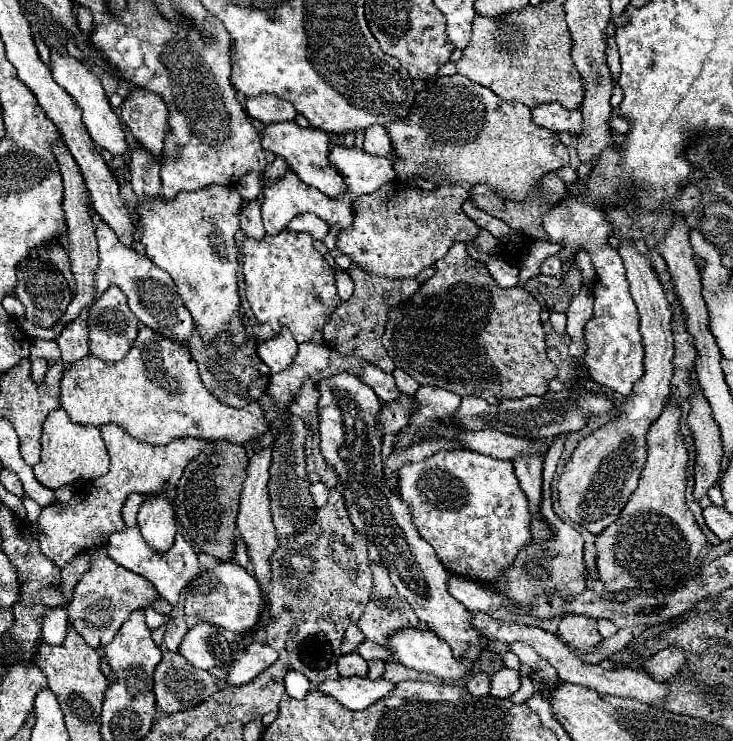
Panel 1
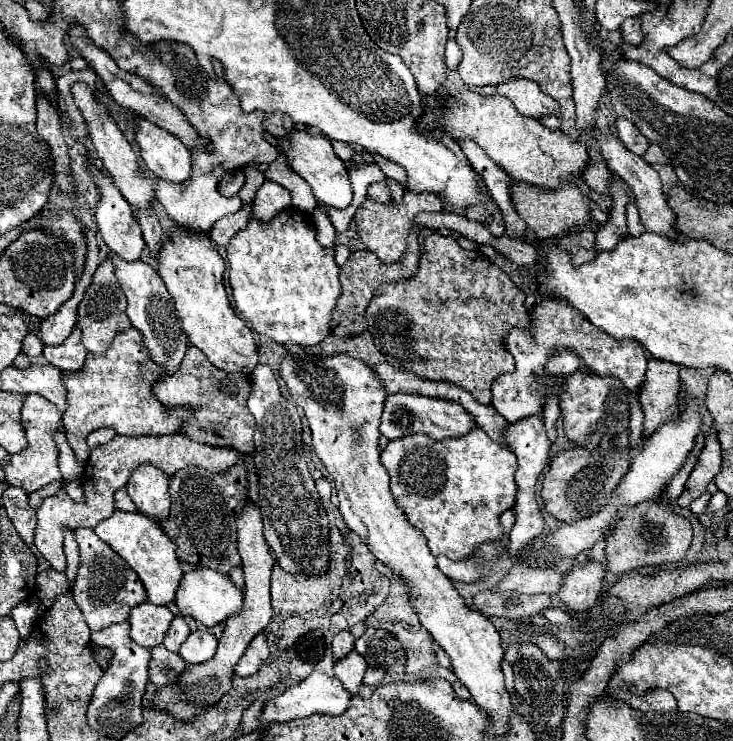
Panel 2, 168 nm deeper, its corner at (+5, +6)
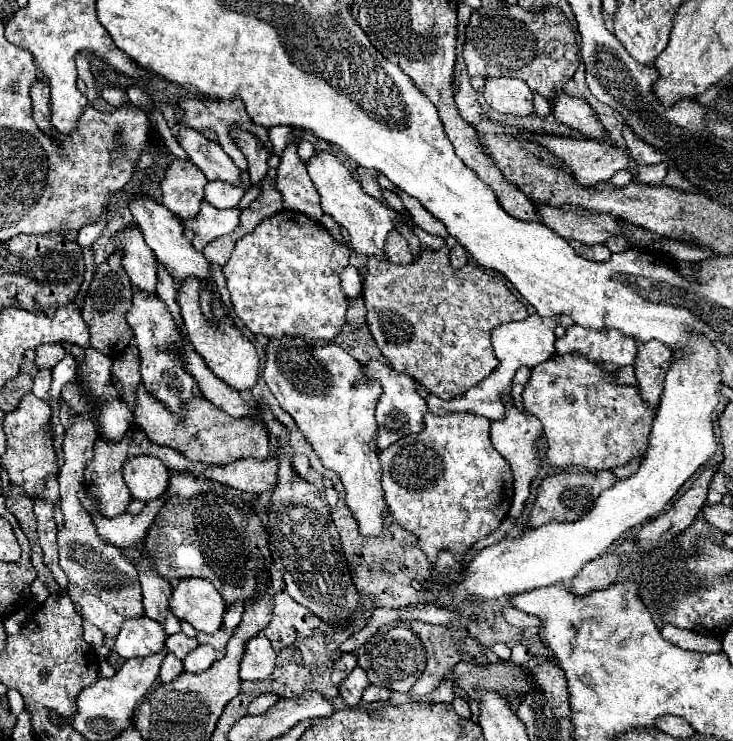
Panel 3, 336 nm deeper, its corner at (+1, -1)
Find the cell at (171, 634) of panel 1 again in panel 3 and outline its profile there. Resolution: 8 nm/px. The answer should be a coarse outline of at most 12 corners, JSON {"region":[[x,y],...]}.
{"region":[[184,632],[166,638],[166,648],[176,658],[184,658],[198,646],[196,638]]}

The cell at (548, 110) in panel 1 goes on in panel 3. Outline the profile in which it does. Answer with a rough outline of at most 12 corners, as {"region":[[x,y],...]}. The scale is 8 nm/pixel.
{"region":[[486,78],[484,100],[498,112],[528,116],[532,90],[522,80]]}

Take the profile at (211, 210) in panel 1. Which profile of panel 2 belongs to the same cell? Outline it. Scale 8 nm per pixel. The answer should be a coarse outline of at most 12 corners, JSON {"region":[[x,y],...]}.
{"region":[[178,225],[156,255],[190,343],[250,373],[256,341],[210,233]]}

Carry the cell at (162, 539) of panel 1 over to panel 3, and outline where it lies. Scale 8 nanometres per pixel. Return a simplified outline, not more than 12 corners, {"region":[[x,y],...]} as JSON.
{"region":[[154,456],[122,466],[132,498],[146,502],[166,492],[168,468]]}

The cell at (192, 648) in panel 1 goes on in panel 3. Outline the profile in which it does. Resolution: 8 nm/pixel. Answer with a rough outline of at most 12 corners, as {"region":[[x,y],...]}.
{"region":[[198,646],[184,658],[186,672],[204,672],[216,660],[212,646]]}

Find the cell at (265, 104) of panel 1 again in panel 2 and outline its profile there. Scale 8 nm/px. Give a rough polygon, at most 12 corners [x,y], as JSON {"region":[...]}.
{"region":[[266,113],[264,129],[272,137],[286,137],[294,129],[286,113]]}

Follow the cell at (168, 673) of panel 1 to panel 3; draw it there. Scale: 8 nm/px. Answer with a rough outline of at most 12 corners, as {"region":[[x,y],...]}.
{"region":[[166,654],[160,680],[170,682],[184,670],[182,660]]}

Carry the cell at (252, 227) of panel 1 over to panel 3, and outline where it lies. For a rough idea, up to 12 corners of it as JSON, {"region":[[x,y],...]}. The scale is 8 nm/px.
{"region":[[232,128],[254,186],[268,172],[270,150],[254,134]]}

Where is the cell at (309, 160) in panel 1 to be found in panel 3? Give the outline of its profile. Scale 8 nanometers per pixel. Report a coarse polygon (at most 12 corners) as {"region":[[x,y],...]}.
{"region":[[328,152],[308,162],[322,210],[360,256],[388,260],[398,212],[366,194]]}

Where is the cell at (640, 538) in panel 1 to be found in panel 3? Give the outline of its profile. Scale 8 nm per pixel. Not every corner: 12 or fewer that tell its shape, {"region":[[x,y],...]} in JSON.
{"region":[[658,340],[638,344],[638,390],[654,408],[672,350]]}

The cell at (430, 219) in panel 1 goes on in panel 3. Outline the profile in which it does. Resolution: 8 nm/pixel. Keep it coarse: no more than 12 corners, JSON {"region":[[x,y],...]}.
{"region":[[396,230],[386,238],[386,254],[394,264],[410,264],[414,256]]}

